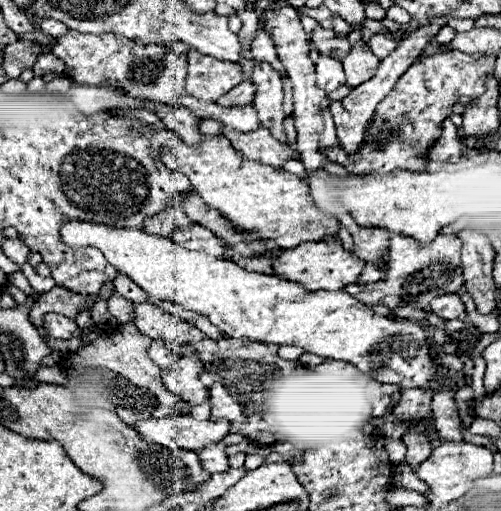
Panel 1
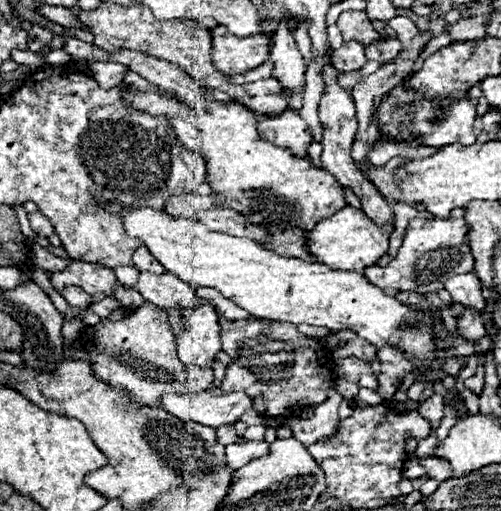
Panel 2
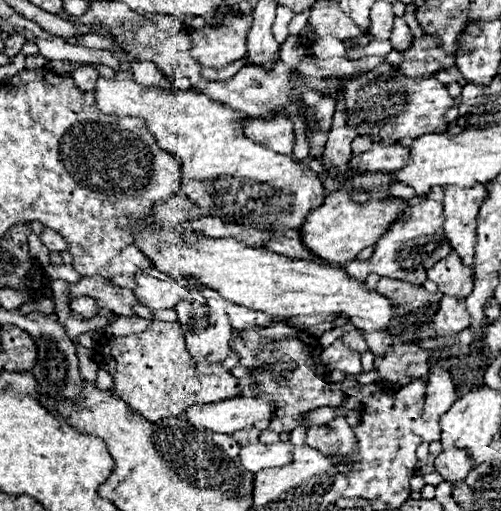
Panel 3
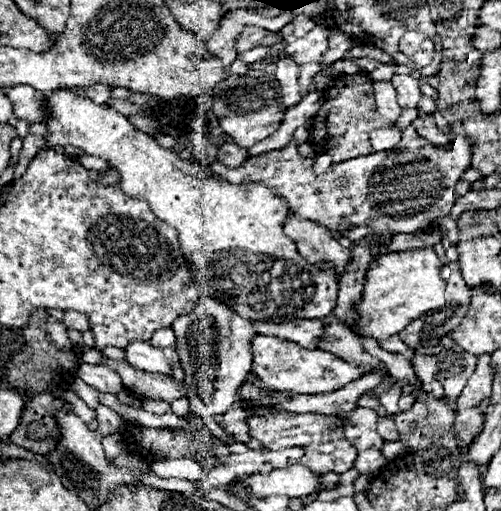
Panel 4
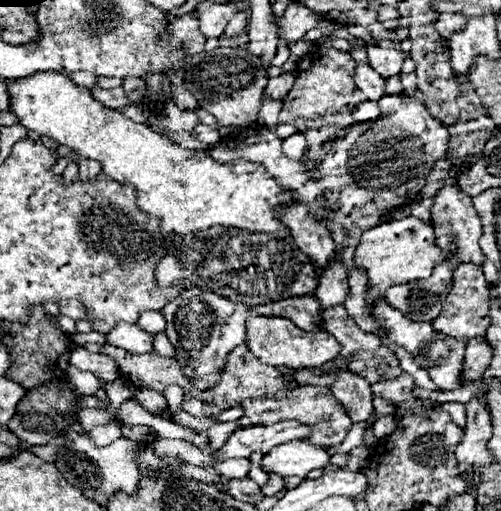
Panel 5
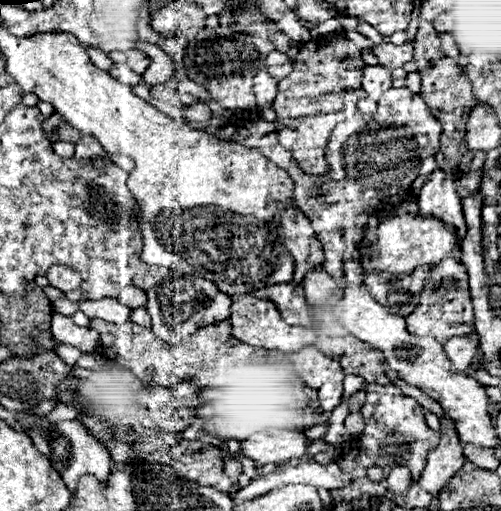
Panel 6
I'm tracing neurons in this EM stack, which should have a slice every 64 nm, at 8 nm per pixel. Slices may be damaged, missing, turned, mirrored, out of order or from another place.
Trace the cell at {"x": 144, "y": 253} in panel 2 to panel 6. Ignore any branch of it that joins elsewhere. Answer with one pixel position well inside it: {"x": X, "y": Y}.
{"x": 132, "y": 296}

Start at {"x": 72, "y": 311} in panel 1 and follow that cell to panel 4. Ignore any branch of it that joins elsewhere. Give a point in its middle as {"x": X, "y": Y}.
{"x": 148, "y": 386}

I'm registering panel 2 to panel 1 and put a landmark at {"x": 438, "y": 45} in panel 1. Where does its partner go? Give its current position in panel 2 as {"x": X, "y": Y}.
{"x": 462, "y": 27}

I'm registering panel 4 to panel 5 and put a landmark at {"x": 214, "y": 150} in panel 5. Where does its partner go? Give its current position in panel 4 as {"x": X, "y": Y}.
{"x": 233, "y": 170}

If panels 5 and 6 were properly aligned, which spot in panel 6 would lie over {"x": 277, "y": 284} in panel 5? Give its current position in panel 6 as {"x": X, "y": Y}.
{"x": 261, "y": 269}

